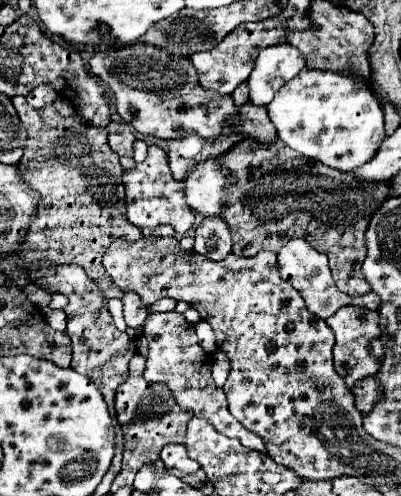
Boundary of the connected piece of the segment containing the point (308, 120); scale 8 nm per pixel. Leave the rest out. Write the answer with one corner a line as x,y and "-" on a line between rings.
303,68
293,80
289,80
273,98
273,102
267,106
269,118
277,128
279,140
283,140
289,148
299,152
301,156
313,158
325,166
337,168
341,172
351,172
357,166
365,164
367,160
373,158
377,152
379,144
385,138
385,128
383,128
383,110
371,92
369,84
355,76
351,70
345,72
321,72
321,70
311,70

